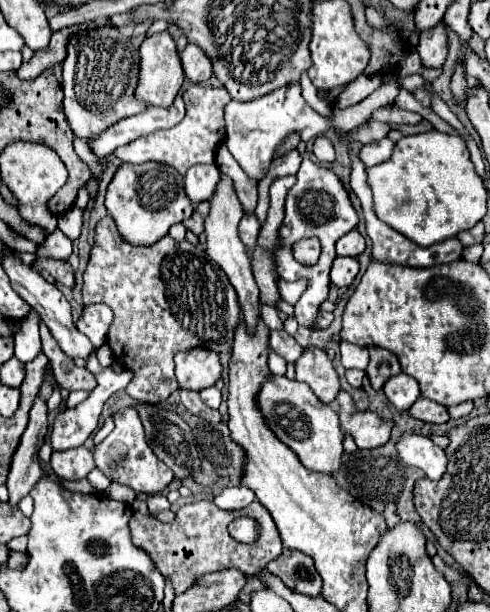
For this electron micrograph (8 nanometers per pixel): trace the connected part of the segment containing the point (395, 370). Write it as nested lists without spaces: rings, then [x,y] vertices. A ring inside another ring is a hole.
[[[370,347],[370,365],[368,365],[368,375],[372,387],[378,391],[386,383],[388,377],[400,373],[400,361],[390,353],[388,349],[378,349]]]

